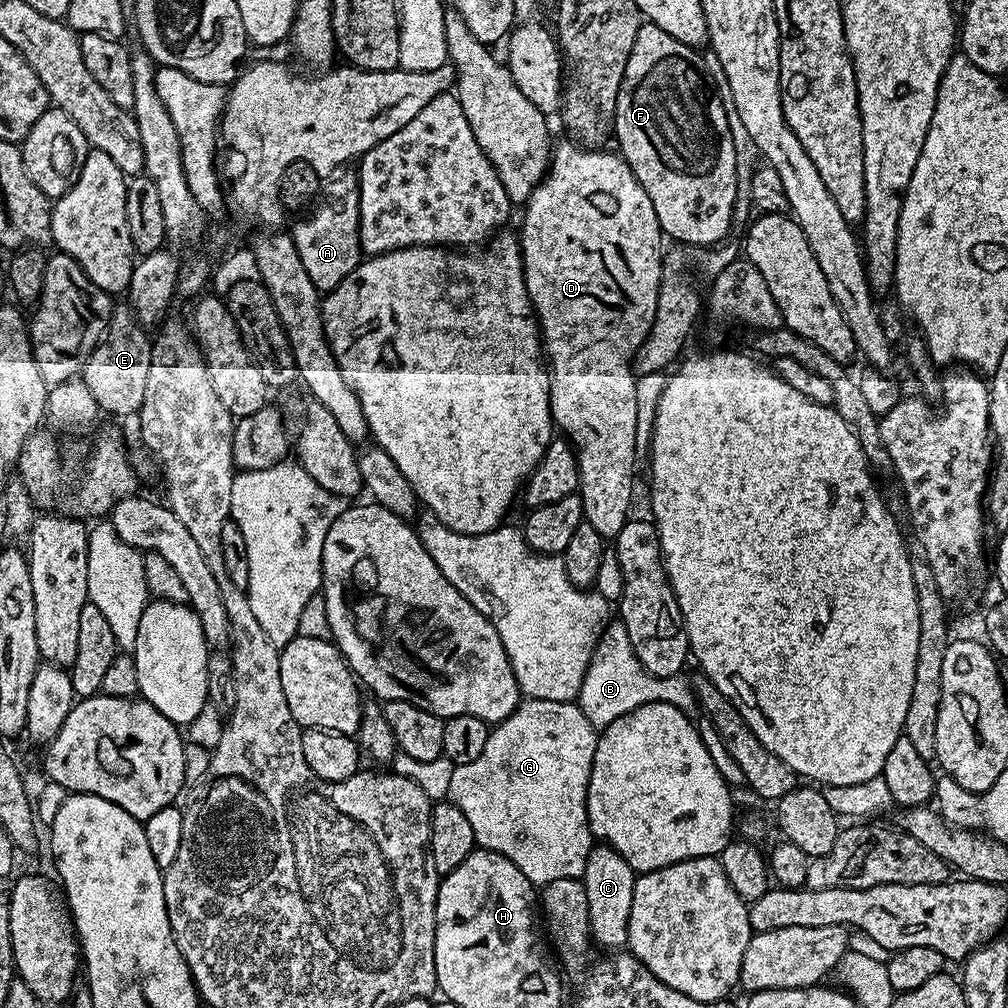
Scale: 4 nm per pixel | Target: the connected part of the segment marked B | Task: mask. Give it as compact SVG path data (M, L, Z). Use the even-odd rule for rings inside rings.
M609 622L605 624L604 632L594 646L594 654L590 658L586 678L582 678L576 703L597 730L605 728L638 706L651 705L656 701L676 706L692 718L697 715L698 701L691 683L684 679L683 675L655 676L647 672L642 662L638 662L634 646L630 646L630 634L626 634L626 626L619 622Z

